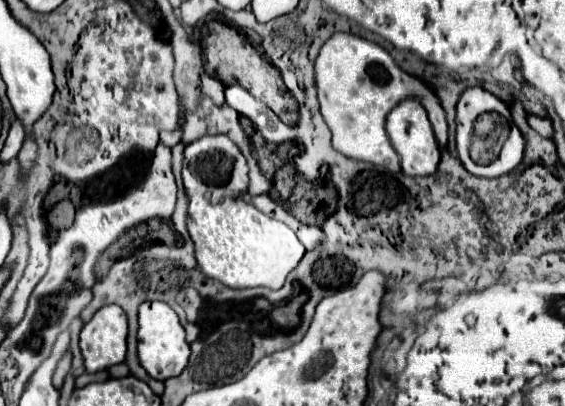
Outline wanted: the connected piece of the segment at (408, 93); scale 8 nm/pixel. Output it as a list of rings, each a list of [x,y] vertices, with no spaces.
[[[335,33],[321,47],[321,53],[315,63],[315,75],[317,75],[321,115],[325,117],[327,127],[333,133],[333,147],[343,155],[357,161],[381,165],[393,173],[401,171],[399,155],[385,133],[385,119],[387,113],[407,97],[421,99],[423,107],[429,111],[427,113],[429,121],[435,125],[439,147],[443,149],[447,145],[445,111],[435,93],[427,89],[419,79],[405,73],[393,61],[393,57],[379,45],[349,33]]]

